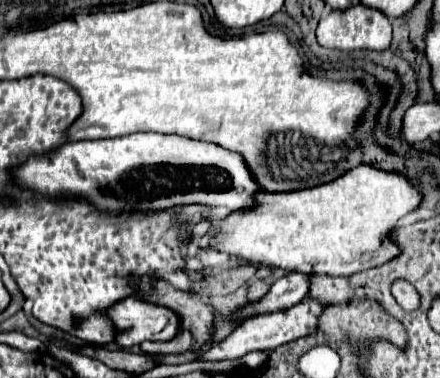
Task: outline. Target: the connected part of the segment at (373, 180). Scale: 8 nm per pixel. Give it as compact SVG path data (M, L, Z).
M355 167L327 185L317 185L313 189L301 189L291 193L259 193L259 205L255 209L241 209L229 213L219 223L213 219L203 219L209 225L207 239L209 249L227 253L251 265L271 265L285 271L315 273L315 275L339 275L347 277L371 267L379 267L393 259L399 251L393 241L387 239L395 221L405 213L413 211L421 201L419 189L415 189L403 175L387 173L373 167Z

